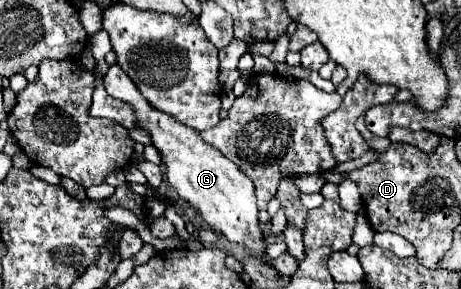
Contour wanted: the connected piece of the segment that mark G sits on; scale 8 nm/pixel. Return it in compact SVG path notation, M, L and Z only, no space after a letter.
M117 64L109 68L103 84L109 96L131 104L131 108L135 110L137 128L145 130L151 138L151 144L159 150L167 180L179 192L179 196L185 198L201 214L201 218L213 230L221 232L227 241L245 244L251 256L257 256L265 262L267 258L265 240L261 236L259 222L257 222L259 210L255 204L253 182L231 160L227 160L221 152L217 152L211 144L207 144L195 128L181 124L173 116L151 108L151 104L143 98L143 94L137 90L131 78Z

